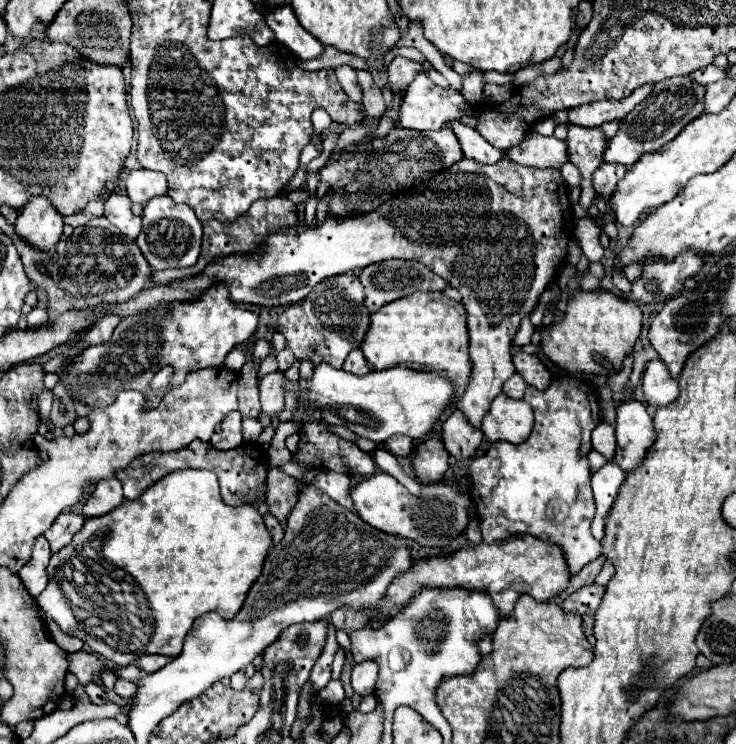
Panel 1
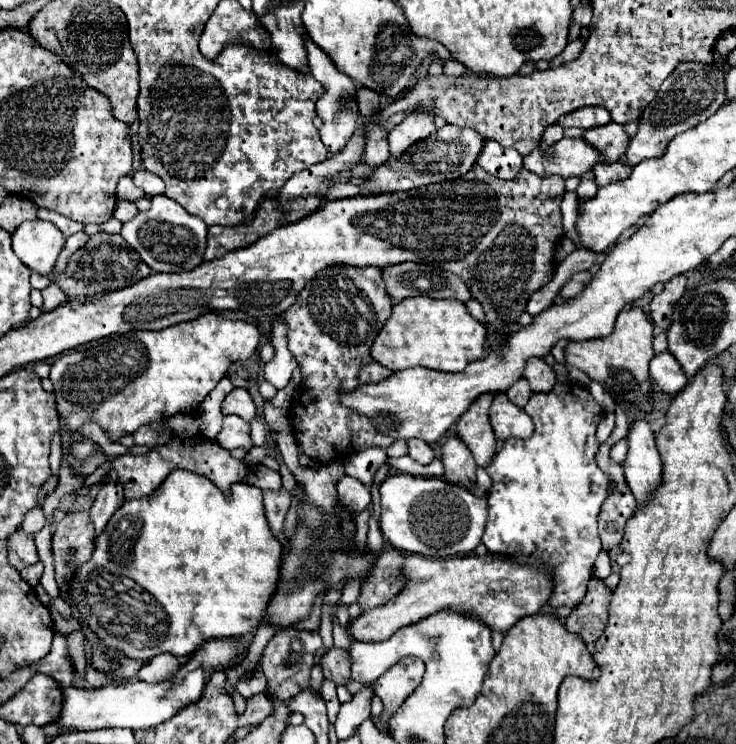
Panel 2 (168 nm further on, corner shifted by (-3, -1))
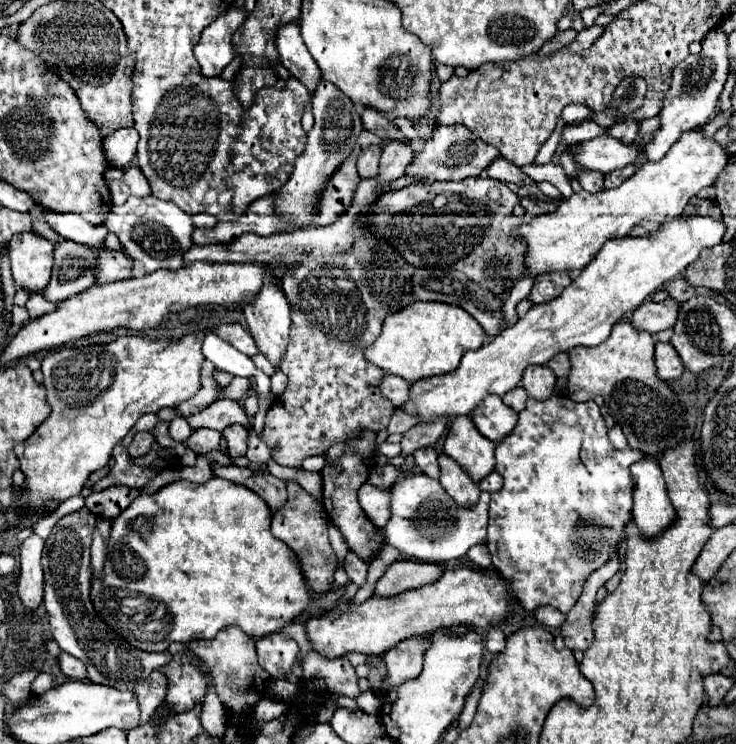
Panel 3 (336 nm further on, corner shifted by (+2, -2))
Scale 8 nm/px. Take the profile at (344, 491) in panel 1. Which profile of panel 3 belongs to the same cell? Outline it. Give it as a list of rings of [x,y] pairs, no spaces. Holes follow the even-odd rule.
[[[365,484],[359,490],[359,502],[365,514],[371,518],[371,522],[379,528],[387,524],[391,518],[391,488],[379,488],[373,484]]]

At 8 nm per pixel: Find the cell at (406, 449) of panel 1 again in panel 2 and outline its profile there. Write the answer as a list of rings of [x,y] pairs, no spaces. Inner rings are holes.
[[[408,439],[406,443],[408,443],[408,455],[410,455],[414,461],[426,465],[426,463],[430,463],[430,461],[434,459],[434,451],[430,449],[428,443],[424,443],[424,441],[420,441],[420,439]]]

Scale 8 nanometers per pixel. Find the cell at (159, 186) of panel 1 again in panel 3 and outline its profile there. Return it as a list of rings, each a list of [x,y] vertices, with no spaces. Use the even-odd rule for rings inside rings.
[[[131,166],[131,168],[125,168],[123,170],[123,178],[119,180],[111,180],[109,184],[109,190],[125,190],[127,188],[127,196],[149,196],[151,194],[151,188],[149,188],[149,182],[145,178],[145,174]]]

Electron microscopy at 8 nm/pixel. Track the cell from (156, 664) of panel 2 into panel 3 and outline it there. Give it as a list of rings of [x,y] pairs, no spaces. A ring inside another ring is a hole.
[[[155,670],[153,674],[149,674],[147,680],[143,680],[135,688],[135,694],[139,698],[139,708],[141,708],[139,726],[143,726],[143,722],[147,722],[147,718],[151,718],[151,712],[155,712],[161,706],[161,702],[165,700],[167,678],[159,670]]]

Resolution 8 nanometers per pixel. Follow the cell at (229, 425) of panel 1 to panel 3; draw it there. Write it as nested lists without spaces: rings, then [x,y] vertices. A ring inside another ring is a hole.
[[[233,424],[233,426],[227,426],[223,430],[223,434],[225,434],[227,444],[229,444],[229,456],[233,460],[239,456],[245,456],[245,452],[247,452],[247,430],[241,424]]]

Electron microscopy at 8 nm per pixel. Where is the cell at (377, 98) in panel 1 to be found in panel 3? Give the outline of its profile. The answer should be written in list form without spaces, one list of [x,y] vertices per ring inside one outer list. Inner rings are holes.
[[[371,146],[367,152],[361,152],[357,158],[357,172],[361,178],[375,178],[379,172],[379,158],[381,158],[381,148]]]

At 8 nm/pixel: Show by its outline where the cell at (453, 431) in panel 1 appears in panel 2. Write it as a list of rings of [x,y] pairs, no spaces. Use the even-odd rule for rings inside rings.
[[[450,435],[442,445],[442,463],[446,467],[446,481],[462,487],[470,487],[474,483],[476,461],[458,435]]]

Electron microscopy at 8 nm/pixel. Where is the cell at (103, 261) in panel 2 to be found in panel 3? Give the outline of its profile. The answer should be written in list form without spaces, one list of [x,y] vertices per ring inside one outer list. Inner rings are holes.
[[[101,250],[99,252],[99,266],[97,266],[97,284],[109,284],[117,280],[131,278],[133,262],[117,250]]]

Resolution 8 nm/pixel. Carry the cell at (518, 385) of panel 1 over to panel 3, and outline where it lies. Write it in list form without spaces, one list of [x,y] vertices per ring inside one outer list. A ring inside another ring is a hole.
[[[517,386],[517,388],[509,390],[509,392],[503,396],[503,402],[505,402],[509,408],[513,408],[515,412],[521,412],[521,410],[525,408],[525,402],[527,402],[527,392],[525,392],[521,386]]]

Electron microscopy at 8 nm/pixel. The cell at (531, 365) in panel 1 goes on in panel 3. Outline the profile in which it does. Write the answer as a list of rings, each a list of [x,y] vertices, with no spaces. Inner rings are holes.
[[[529,366],[523,374],[521,386],[527,390],[527,394],[535,400],[545,400],[555,390],[557,376],[547,366]]]

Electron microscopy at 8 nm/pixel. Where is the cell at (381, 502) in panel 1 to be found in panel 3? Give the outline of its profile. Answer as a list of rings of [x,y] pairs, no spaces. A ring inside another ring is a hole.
[[[425,474],[405,476],[391,490],[391,520],[383,528],[385,542],[415,560],[435,564],[457,560],[465,556],[471,546],[487,542],[485,506],[489,506],[489,492],[481,492],[479,504],[467,510],[457,506],[437,480]]]

